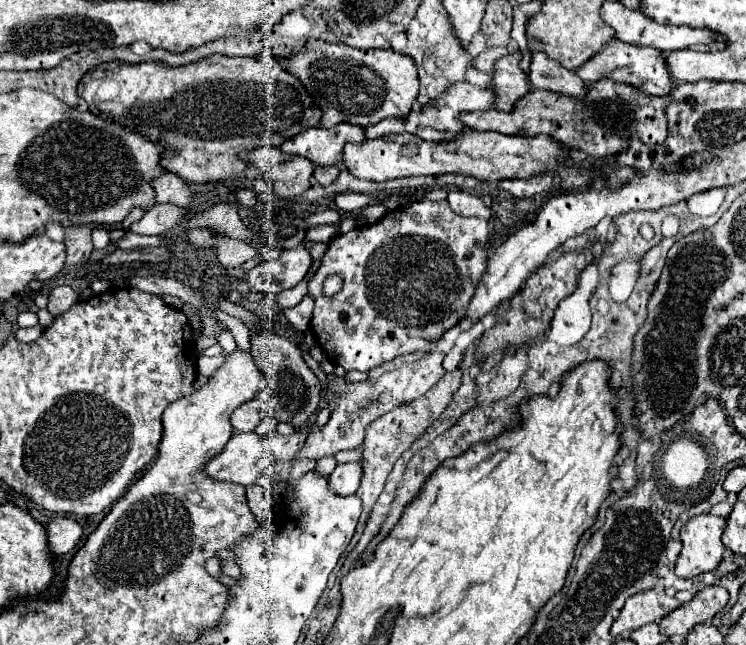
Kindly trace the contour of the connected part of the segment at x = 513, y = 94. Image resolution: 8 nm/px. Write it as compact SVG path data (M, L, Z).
M514 52L496 62L492 80L494 80L494 92L498 96L496 100L498 110L512 112L516 102L530 92L528 76L520 68L520 60L522 60L522 54Z

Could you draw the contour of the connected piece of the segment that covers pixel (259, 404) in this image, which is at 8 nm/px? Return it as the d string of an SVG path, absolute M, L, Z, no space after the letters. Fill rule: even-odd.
M254 398L252 402L246 402L240 408L236 408L230 420L234 432L252 432L266 416L268 416L268 406L260 398Z

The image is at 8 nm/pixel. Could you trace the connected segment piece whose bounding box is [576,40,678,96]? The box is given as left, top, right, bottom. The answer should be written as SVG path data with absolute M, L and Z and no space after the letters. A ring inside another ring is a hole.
M612 42L604 48L604 52L598 52L592 60L588 60L588 64L584 64L584 68L580 68L580 72L576 72L586 84L596 82L600 78L612 78L616 82L628 82L628 84L636 84L638 88L642 88L644 92L652 94L652 96L668 96L672 92L672 88L678 86L678 82L672 78L666 58L662 56L660 50L650 48L650 46L634 46L634 44L624 44L624 42Z

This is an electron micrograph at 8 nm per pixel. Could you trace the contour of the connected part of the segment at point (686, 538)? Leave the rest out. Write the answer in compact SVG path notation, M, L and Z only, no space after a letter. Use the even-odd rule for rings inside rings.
M700 514L690 518L680 530L682 552L676 560L676 576L694 578L714 570L722 562L722 532L726 518Z

